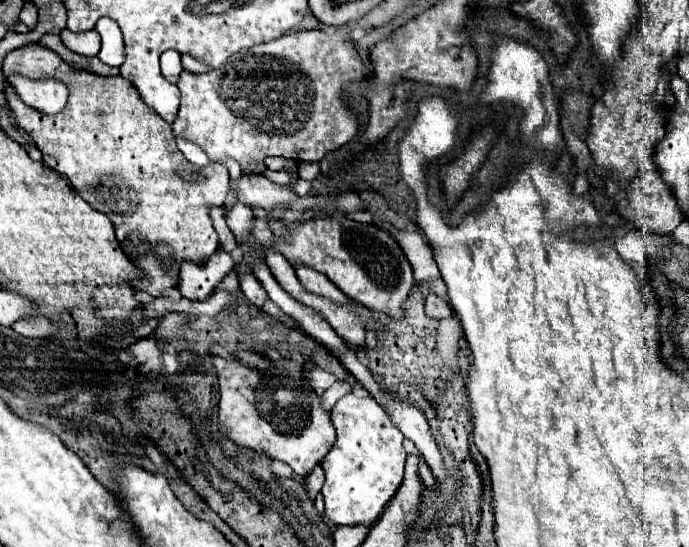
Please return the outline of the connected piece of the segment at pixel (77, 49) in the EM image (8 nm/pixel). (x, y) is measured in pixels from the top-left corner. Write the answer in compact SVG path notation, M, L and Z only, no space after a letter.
M64 29L60 33L60 39L72 53L78 53L78 55L92 57L92 55L98 55L100 51L100 35L94 29L84 33L72 33L70 29Z

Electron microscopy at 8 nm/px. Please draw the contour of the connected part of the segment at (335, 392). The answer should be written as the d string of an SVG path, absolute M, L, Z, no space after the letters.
M336 381L328 391L324 391L322 395L322 405L324 409L332 409L334 401L338 401L340 397L344 397L344 393L350 393L354 389L352 381Z

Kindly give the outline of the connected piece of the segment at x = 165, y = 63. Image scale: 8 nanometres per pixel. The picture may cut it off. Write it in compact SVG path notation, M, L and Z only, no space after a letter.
M164 51L160 55L160 67L162 67L162 75L170 81L170 83L176 83L178 81L178 75L182 71L182 65L180 65L180 53L176 51Z

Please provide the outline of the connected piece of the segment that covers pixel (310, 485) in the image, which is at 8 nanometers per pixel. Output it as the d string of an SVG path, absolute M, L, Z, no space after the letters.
M316 465L314 467L314 471L308 475L308 479L306 479L306 491L308 491L308 495L314 499L316 495L318 495L318 491L322 489L322 483L324 483L324 471L322 471L322 467L320 465Z

